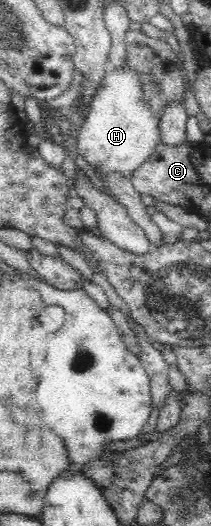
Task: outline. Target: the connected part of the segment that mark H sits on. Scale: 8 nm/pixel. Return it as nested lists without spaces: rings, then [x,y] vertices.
[[[121,71],[104,77],[90,103],[90,110],[75,137],[76,151],[91,165],[103,183],[107,174],[113,172],[130,179],[130,175],[154,152],[159,143],[159,121],[143,102],[139,77],[129,77],[131,71]]]

